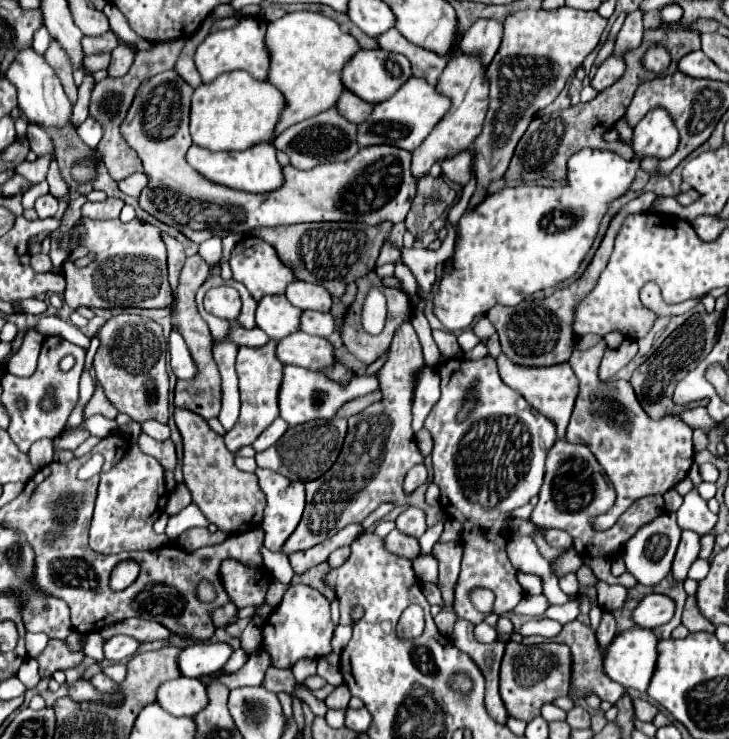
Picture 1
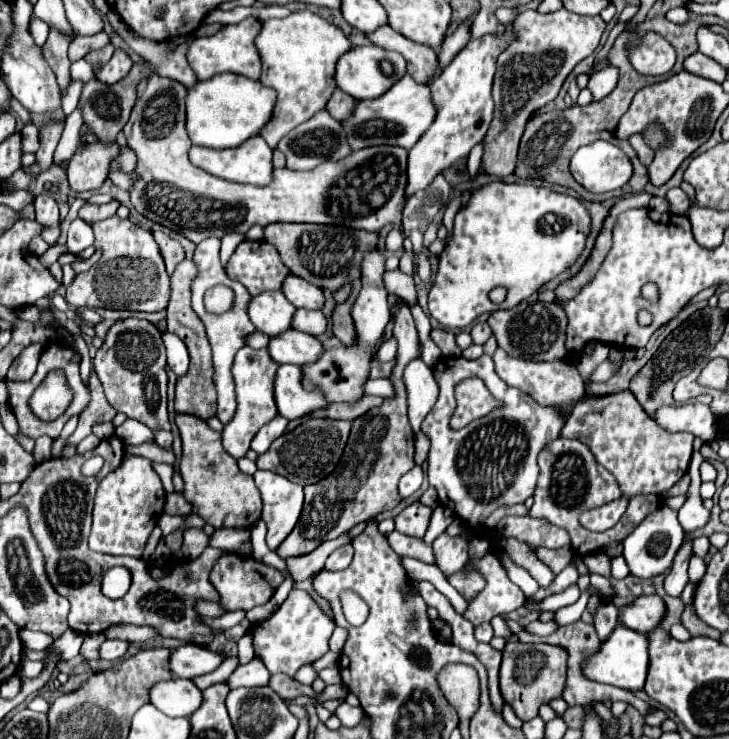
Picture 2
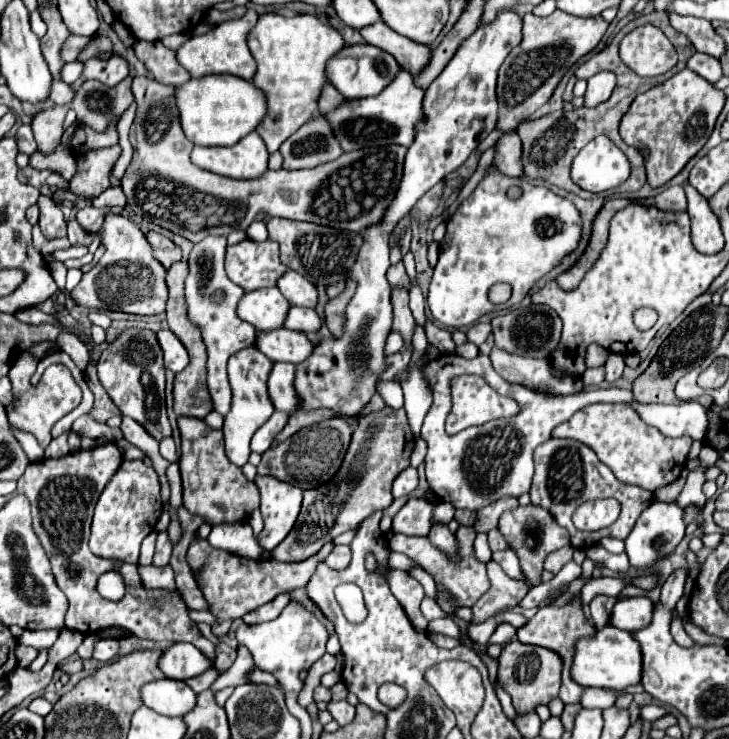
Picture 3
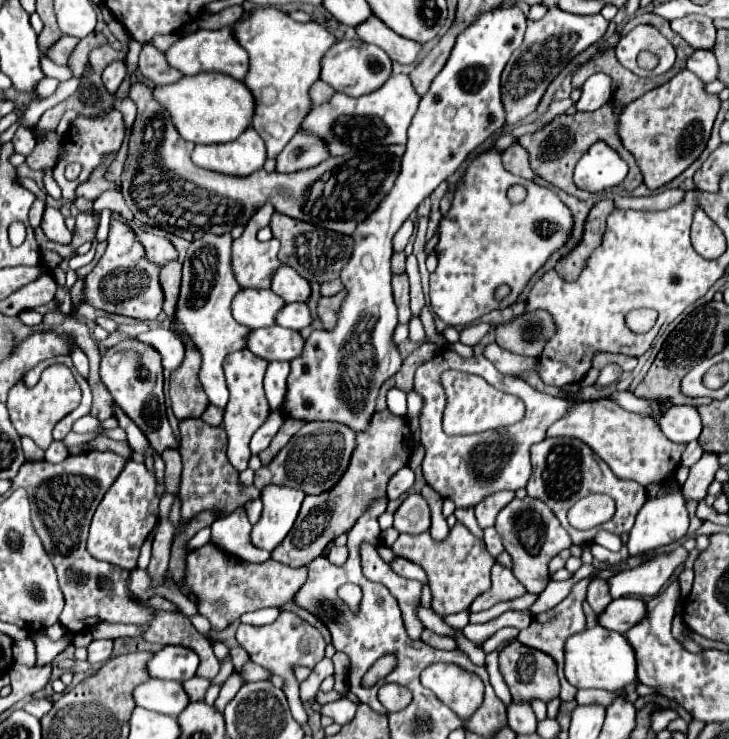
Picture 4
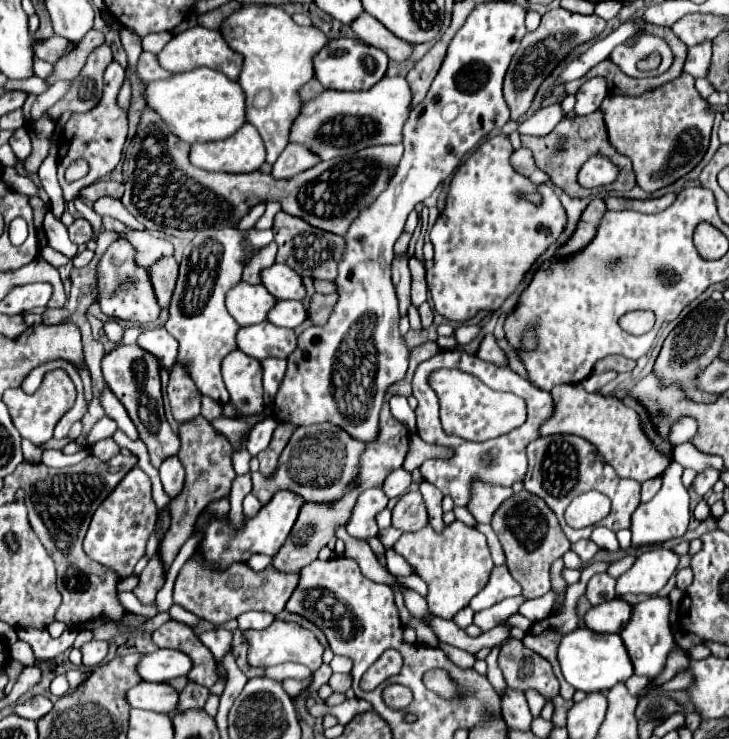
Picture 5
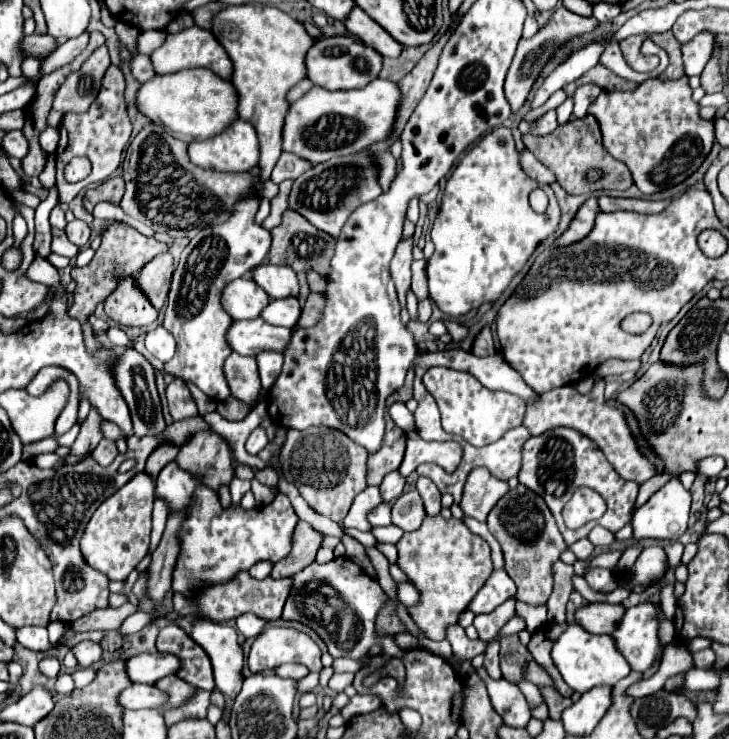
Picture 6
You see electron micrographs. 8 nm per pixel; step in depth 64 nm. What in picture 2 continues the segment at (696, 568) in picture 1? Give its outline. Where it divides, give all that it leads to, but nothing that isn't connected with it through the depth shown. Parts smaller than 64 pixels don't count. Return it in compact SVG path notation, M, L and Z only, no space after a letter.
M692 556L690 558L690 582L698 582L702 576L704 576L704 572L706 572L706 564L704 564L704 560L700 558L700 556Z

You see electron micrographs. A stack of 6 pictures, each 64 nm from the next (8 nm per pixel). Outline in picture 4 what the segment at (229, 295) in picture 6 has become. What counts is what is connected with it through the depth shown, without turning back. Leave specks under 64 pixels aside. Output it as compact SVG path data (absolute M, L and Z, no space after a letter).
M240 288L232 300L232 316L248 328L264 328L274 324L274 318L282 306L284 300L270 290Z

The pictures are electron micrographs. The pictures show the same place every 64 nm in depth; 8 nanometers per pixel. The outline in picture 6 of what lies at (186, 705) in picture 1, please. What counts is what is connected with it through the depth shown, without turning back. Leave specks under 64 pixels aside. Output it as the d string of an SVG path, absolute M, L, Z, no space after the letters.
M132 684L124 692L120 692L118 704L124 710L140 710L140 708L160 708L166 700L168 696L158 688L152 688L148 684Z

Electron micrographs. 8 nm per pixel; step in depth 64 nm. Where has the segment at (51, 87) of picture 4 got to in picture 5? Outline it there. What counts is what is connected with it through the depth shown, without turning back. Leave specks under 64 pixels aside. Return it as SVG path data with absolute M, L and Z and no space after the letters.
M28 78L28 80L8 80L2 90L10 92L10 90L24 90L24 92L30 92L30 94L42 94L44 90L48 90L48 84L42 80L42 78Z

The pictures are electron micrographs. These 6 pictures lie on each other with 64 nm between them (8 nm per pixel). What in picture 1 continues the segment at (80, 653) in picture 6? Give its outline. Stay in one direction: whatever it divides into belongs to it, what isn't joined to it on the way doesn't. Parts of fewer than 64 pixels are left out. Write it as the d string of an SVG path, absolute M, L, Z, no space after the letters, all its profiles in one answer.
M114 636L114 638L106 640L106 644L104 644L104 658L110 662L120 662L124 658L134 656L138 646L140 646L140 642L132 640L130 636Z

